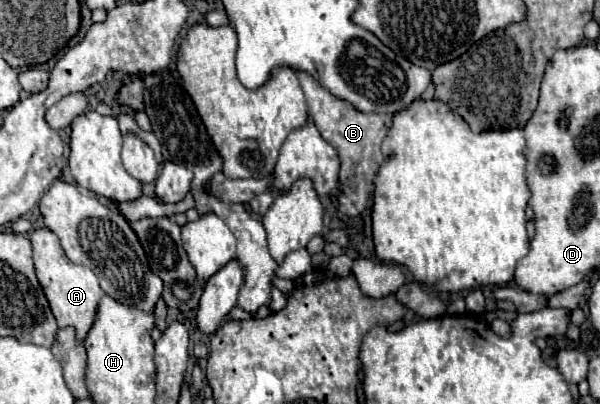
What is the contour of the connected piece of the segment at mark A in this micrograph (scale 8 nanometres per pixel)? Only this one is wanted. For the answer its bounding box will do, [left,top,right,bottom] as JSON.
[29,227,103,341]

